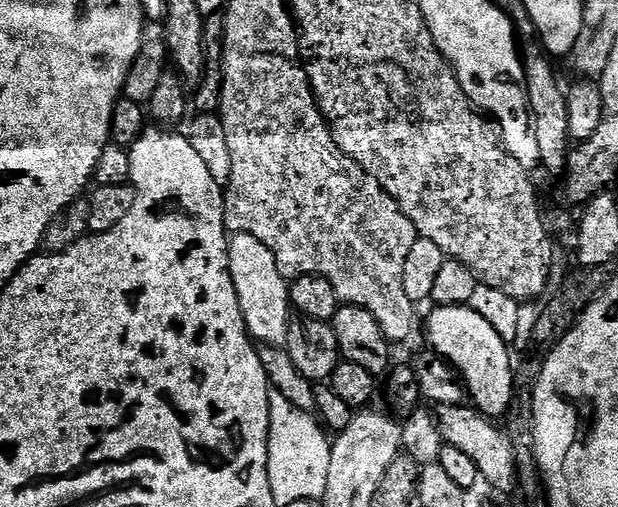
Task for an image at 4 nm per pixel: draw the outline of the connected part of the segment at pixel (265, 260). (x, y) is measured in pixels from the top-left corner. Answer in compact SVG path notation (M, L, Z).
M234 234L228 244L228 267L249 335L265 346L283 347L288 341L290 321L289 283L278 272L274 252L262 240L254 240L254 236Z

